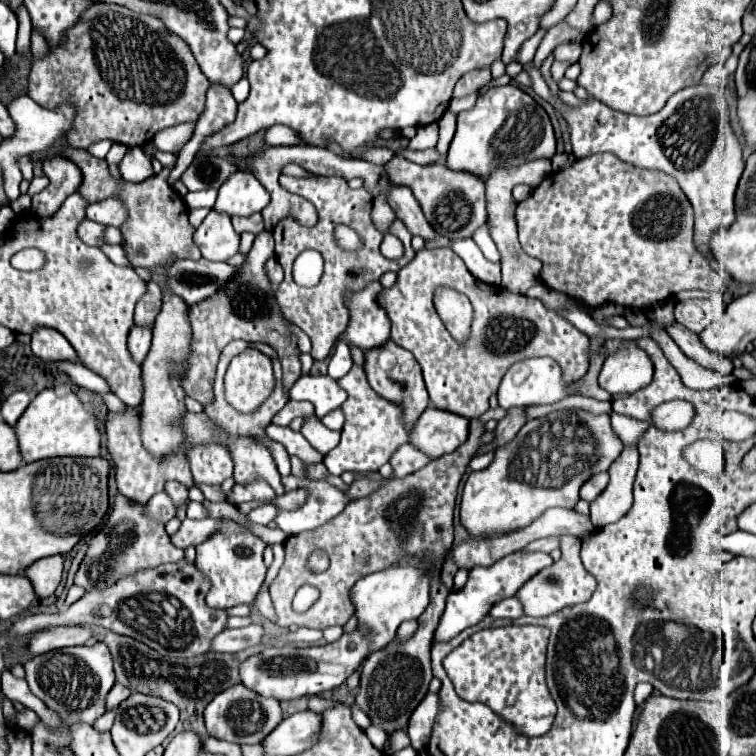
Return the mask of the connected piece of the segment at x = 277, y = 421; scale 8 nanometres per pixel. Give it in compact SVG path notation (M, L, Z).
M288 401L272 419L274 425L288 425L294 417L310 417L314 415L314 405L310 401Z

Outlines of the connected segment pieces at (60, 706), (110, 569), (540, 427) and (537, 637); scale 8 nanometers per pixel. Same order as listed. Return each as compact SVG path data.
M104 643L48 651L26 661L24 671L30 691L42 699L48 709L58 713L62 723L94 725L94 721L106 711L106 695L114 685L114 669L110 651Z
M118 493L108 513L108 519L104 521L100 531L92 535L88 541L88 551L74 575L74 583L82 585L84 589L108 587L108 583L114 583L116 579L130 575L132 571L158 567L162 563L172 563L182 557L184 557L184 549L172 545L164 529L164 523L148 517L146 505L132 503L130 499Z
M552 411L546 417L528 421L522 431L506 445L496 449L490 467L472 471L462 491L460 523L472 539L490 539L518 531L536 521L550 507L574 507L582 483L600 471L608 471L610 463L620 455L622 441L612 431L610 415L592 415L586 411Z
M538 625L482 629L444 659L444 669L462 699L488 705L500 719L508 719L526 737L544 735L550 731L556 715L556 703L544 679L548 635L550 631Z

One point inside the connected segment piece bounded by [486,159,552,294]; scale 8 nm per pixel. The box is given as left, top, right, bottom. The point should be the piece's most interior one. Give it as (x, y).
(519, 271)

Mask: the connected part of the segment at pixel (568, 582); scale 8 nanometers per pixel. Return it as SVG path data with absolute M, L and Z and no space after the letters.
M572 535L566 537L566 547L562 547L560 541L562 557L558 563L542 569L538 575L534 575L528 583L524 583L524 587L516 593L516 597L522 601L524 605L524 613L532 615L532 617L546 617L552 615L556 611L560 611L562 607L568 605L576 605L576 603L584 603L592 597L594 589L596 589L596 579L586 571L581 558L581 541Z

